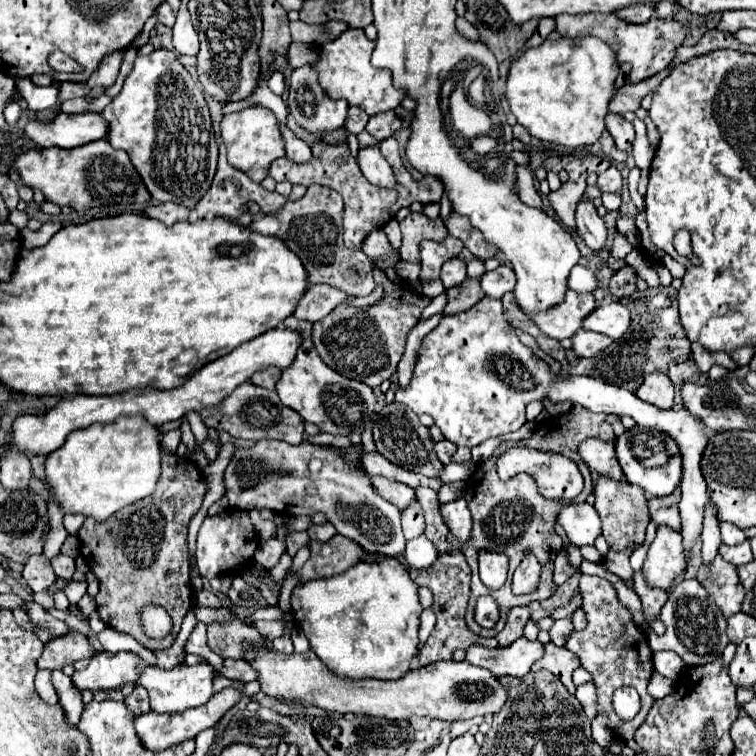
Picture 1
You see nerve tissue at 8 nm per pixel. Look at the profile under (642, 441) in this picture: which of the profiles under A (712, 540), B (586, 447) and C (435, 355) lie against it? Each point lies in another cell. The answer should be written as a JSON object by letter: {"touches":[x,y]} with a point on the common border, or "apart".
{"A":"apart","B":{"touches":[618,459]},"C":{"touches":[676,444]}}

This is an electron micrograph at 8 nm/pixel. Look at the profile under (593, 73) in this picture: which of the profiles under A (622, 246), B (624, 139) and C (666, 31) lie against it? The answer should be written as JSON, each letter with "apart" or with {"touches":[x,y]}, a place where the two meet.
{"A":"apart","B":{"touches":[605,120]},"C":{"touches":[598,38]}}

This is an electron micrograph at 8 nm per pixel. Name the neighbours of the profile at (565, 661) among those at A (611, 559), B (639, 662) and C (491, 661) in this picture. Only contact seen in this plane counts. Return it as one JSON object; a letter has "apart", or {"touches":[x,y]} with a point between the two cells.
{"A":"apart","B":{"touches":[573,653]},"C":{"touches":[539,658]}}

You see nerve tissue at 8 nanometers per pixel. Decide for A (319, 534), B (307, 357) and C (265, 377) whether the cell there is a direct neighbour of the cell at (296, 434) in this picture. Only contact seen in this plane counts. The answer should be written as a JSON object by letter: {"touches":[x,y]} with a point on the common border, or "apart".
{"A":"apart","B":{"touches":[288,406]},"C":{"touches":[262,386]}}

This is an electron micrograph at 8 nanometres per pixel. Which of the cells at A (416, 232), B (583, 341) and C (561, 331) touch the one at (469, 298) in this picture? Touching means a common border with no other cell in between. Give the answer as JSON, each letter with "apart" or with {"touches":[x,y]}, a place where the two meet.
{"A":"apart","B":"apart","C":"apart"}

